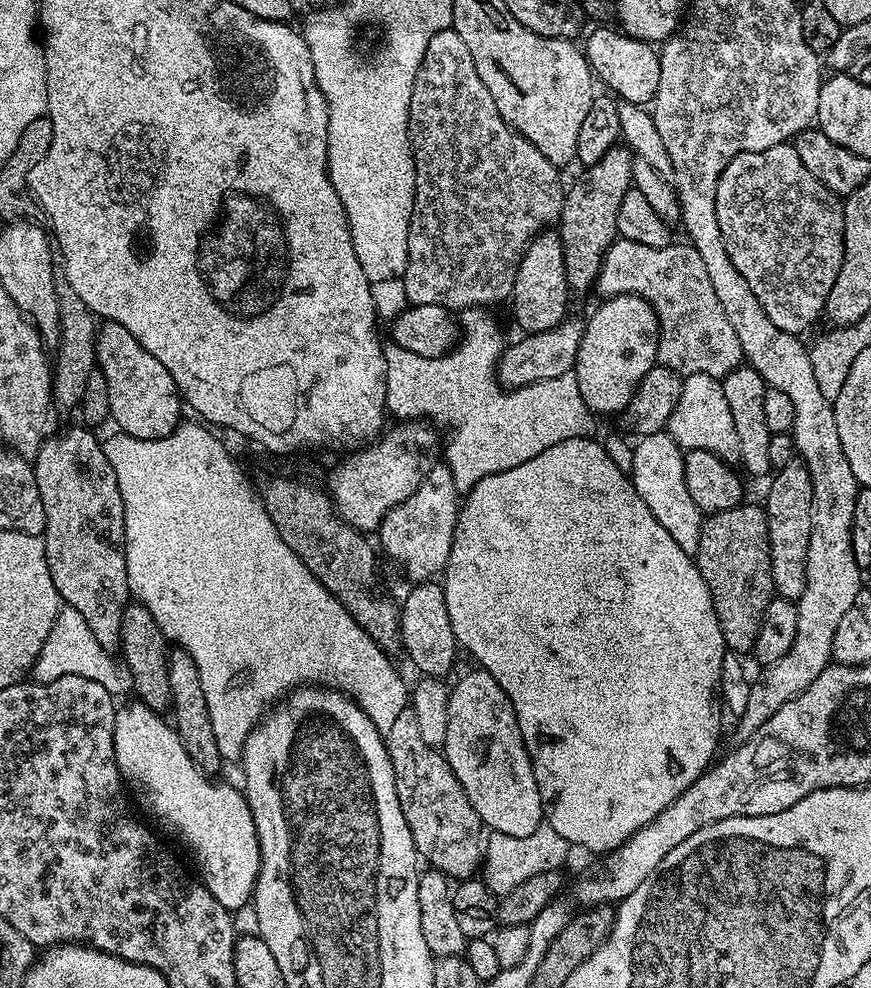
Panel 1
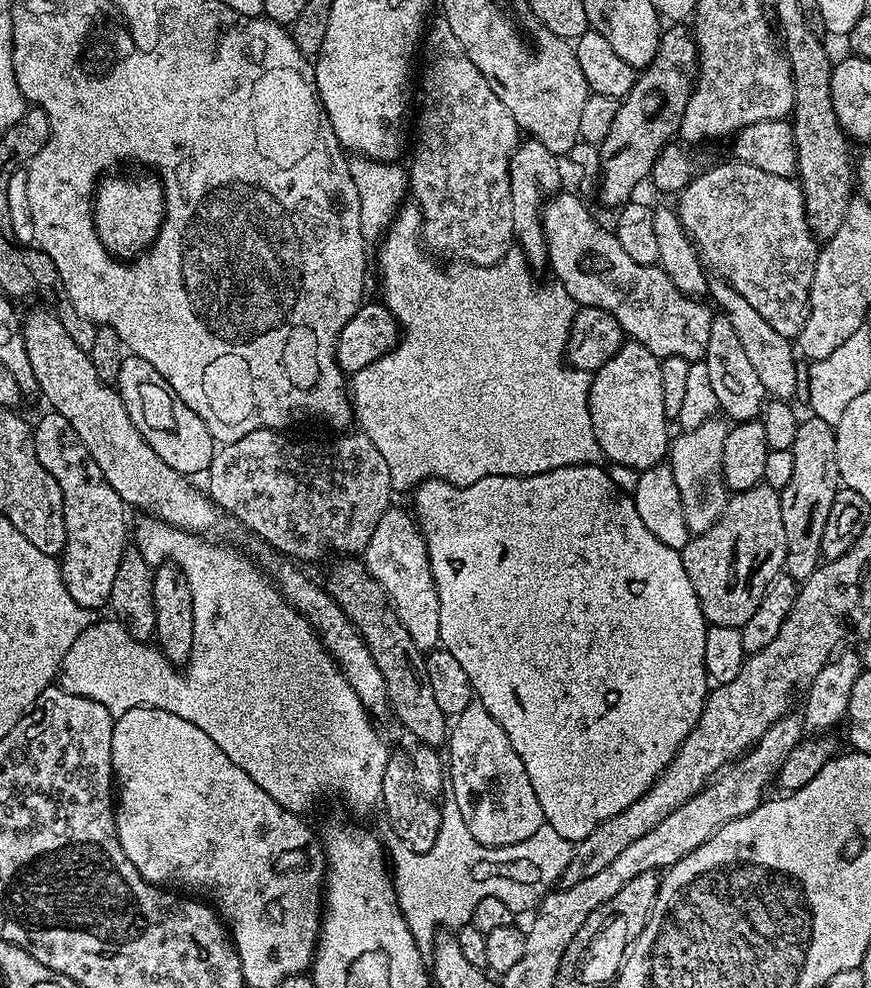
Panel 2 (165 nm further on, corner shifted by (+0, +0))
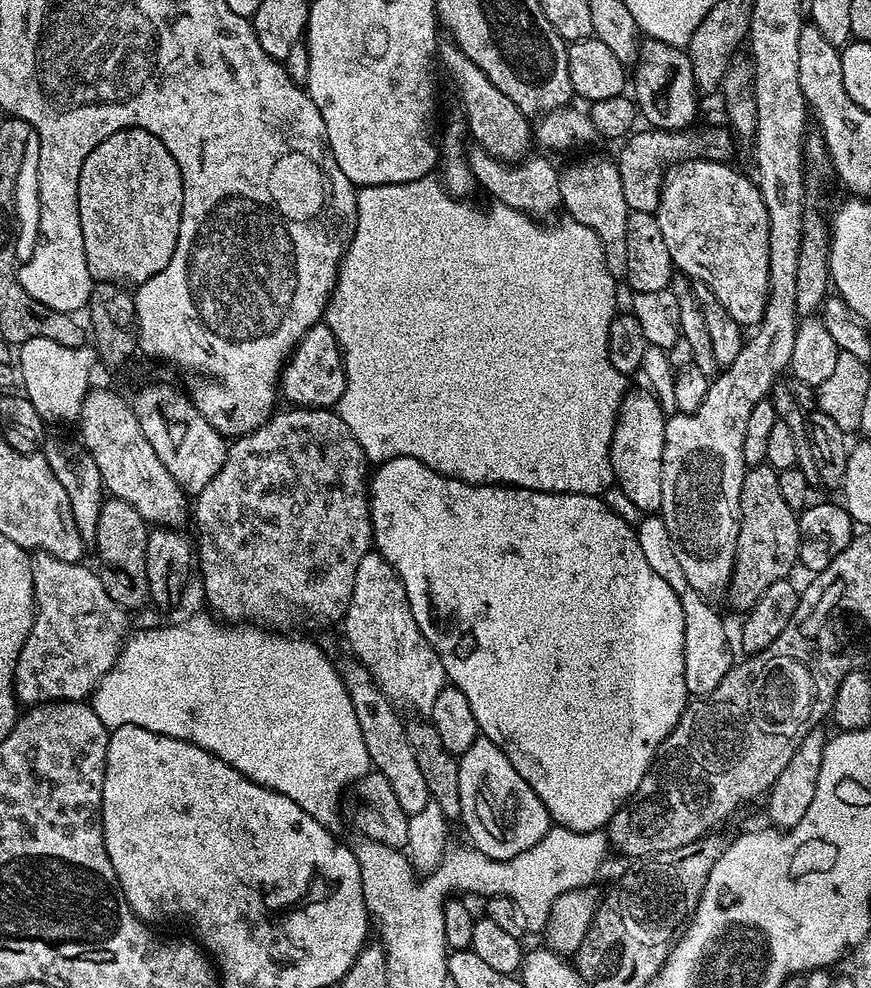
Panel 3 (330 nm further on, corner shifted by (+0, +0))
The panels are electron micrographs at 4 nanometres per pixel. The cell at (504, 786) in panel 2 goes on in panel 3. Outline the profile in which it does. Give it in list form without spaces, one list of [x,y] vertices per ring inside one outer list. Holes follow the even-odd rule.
[[[478,738],[458,757],[458,794],[462,802],[460,820],[472,839],[471,847],[491,860],[509,860],[530,850],[549,830],[546,806],[526,778],[514,770],[510,758],[489,740]]]

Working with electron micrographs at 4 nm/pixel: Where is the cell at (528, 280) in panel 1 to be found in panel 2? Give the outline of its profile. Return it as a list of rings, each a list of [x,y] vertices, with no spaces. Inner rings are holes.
[[[531,138],[521,139],[510,157],[510,206],[512,207],[512,235],[515,243],[523,252],[529,265],[539,270],[548,264],[548,246],[544,237],[544,218],[542,209],[547,194],[561,191],[560,164],[557,153],[546,150],[542,142]]]

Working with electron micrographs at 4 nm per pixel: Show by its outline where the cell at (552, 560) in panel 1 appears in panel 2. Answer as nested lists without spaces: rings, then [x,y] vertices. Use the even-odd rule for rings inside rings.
[[[600,464],[562,466],[533,476],[487,476],[478,482],[467,484],[464,488],[457,488],[447,484],[444,480],[424,480],[421,484],[416,485],[414,495],[416,495],[414,515],[424,537],[424,545],[428,547],[428,565],[438,590],[440,644],[447,652],[454,654],[454,658],[461,664],[462,670],[466,670],[466,678],[470,678],[470,686],[475,699],[482,706],[486,706],[486,710],[490,710],[494,722],[498,722],[498,726],[502,726],[502,730],[506,730],[506,738],[510,738],[510,746],[514,746],[514,750],[518,750],[518,758],[522,758],[522,766],[526,766],[526,774],[530,774],[530,786],[534,786],[534,794],[538,794],[538,806],[542,806],[544,823],[554,826],[554,830],[558,830],[558,834],[562,834],[562,838],[573,842],[585,840],[603,820],[626,810],[638,798],[642,798],[642,794],[652,787],[656,777],[667,768],[673,756],[676,755],[680,743],[688,737],[690,730],[698,722],[698,718],[704,709],[704,699],[708,697],[710,691],[708,671],[704,665],[706,662],[706,634],[709,625],[702,614],[698,594],[694,594],[694,586],[690,586],[690,578],[686,578],[686,566],[682,566],[679,551],[658,542],[658,538],[654,538],[654,534],[650,530],[646,530],[646,522],[642,522],[642,518],[638,518],[635,499],[629,493],[619,489],[611,481],[607,470],[601,467]]]

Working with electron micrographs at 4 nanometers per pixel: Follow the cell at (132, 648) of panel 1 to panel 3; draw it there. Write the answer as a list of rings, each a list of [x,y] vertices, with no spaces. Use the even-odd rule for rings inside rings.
[[[115,498],[105,499],[102,510],[98,514],[98,530],[94,547],[100,555],[98,575],[104,584],[106,594],[114,598],[114,602],[125,610],[140,608],[149,603],[148,579],[146,578],[146,542],[150,528],[138,514],[130,502],[122,502]]]

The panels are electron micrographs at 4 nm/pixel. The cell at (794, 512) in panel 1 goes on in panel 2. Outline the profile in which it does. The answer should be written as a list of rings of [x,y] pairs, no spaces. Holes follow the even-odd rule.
[[[811,414],[805,415],[798,426],[798,434],[794,434],[791,446],[794,454],[794,475],[784,488],[779,489],[782,502],[782,526],[786,529],[786,562],[784,572],[798,582],[806,581],[814,570],[820,567],[822,557],[822,530],[826,530],[826,518],[830,518],[830,506],[834,506],[836,493],[842,485],[838,474],[838,454],[836,453],[836,430],[830,422],[822,422],[822,418]]]

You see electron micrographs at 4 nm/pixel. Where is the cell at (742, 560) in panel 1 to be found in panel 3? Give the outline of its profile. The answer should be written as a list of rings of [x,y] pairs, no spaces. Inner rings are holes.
[[[768,463],[749,467],[744,473],[740,495],[740,529],[736,561],[732,567],[732,580],[726,589],[726,597],[740,614],[747,614],[766,594],[766,586],[787,580],[798,564],[800,521],[797,509],[786,506],[778,487],[778,471]]]

